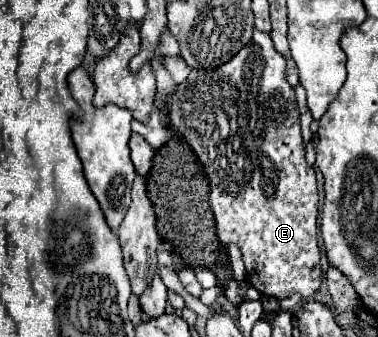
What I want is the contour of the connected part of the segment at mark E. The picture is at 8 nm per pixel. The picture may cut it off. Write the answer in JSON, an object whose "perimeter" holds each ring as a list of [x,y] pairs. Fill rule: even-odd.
{"perimeter":[[[254,29],[252,39],[248,45],[244,45],[230,61],[222,63],[220,67],[214,69],[192,69],[188,79],[184,83],[180,83],[172,95],[172,107],[170,107],[170,121],[174,131],[178,131],[186,143],[190,143],[190,147],[194,147],[194,153],[198,155],[200,163],[204,165],[204,171],[208,175],[210,181],[210,207],[214,211],[214,219],[216,219],[216,229],[218,229],[218,237],[224,245],[228,243],[236,243],[242,251],[242,261],[246,265],[246,279],[248,283],[258,289],[258,293],[266,295],[266,297],[274,297],[274,299],[284,299],[292,293],[302,293],[304,299],[312,297],[318,287],[320,287],[320,279],[322,279],[322,271],[320,271],[320,249],[318,249],[318,235],[316,235],[316,217],[318,217],[318,187],[316,187],[316,173],[314,167],[310,167],[304,159],[304,141],[302,141],[302,133],[300,133],[300,123],[298,123],[298,111],[296,111],[296,97],[294,97],[294,89],[288,85],[286,81],[286,61],[282,59],[282,55],[274,49],[274,43],[270,39],[270,33],[258,31]]]}

